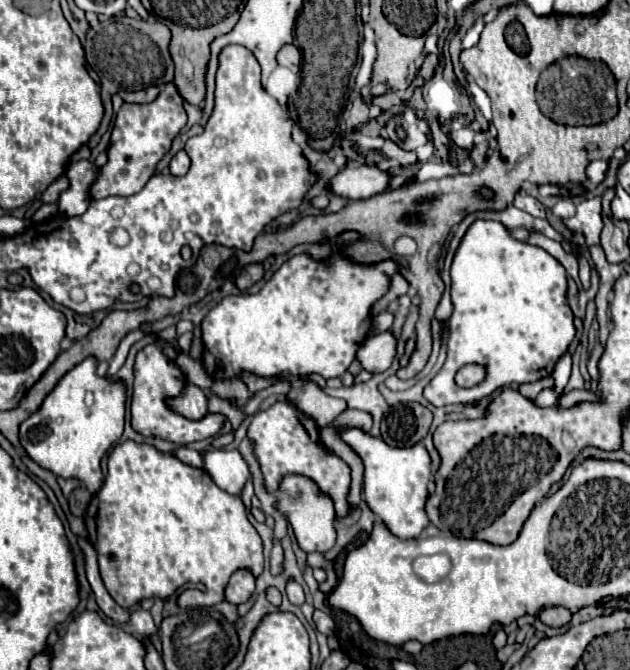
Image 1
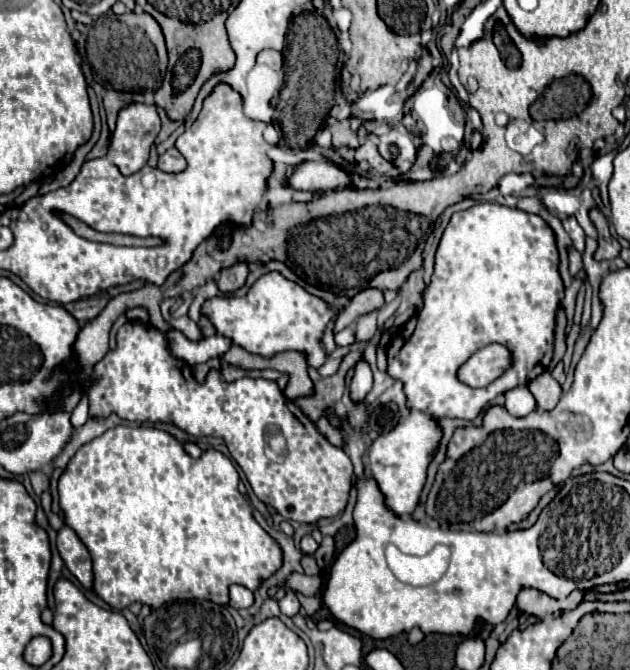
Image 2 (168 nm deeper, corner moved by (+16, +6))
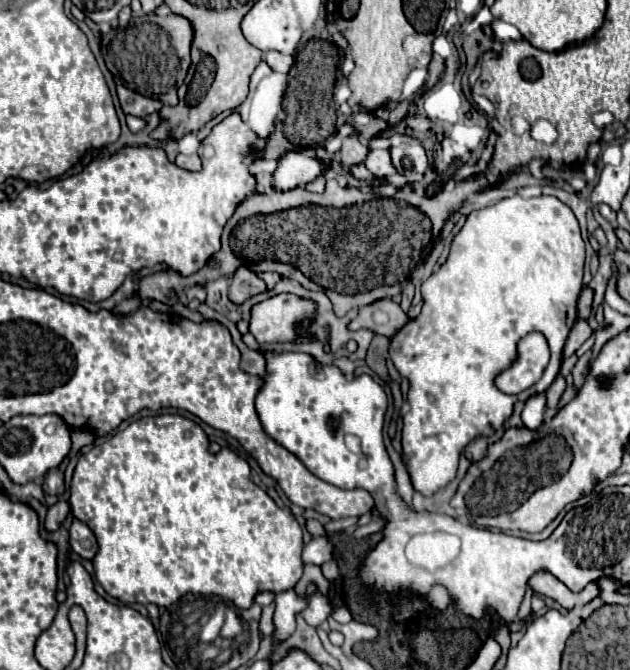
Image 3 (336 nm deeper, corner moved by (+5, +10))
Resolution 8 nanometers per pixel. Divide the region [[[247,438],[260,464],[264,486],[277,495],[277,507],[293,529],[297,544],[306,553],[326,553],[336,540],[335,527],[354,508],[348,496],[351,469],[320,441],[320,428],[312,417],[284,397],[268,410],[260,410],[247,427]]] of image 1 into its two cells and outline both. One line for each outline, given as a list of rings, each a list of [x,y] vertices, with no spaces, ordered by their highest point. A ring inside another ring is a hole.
[[[284,397],[268,410],[260,410],[247,427],[247,438],[252,442],[254,454],[260,464],[264,486],[268,492],[277,495],[279,486],[287,476],[303,475],[316,483],[317,491],[333,502],[338,521],[350,515],[354,508],[348,496],[351,487],[351,469],[332,449],[320,441],[320,428],[312,417],[292,406]]]
[[[303,475],[287,476],[279,486],[276,505],[285,515],[302,550],[306,553],[326,553],[333,548],[336,540],[335,527],[339,521],[336,518],[332,500],[317,491],[313,480]]]

